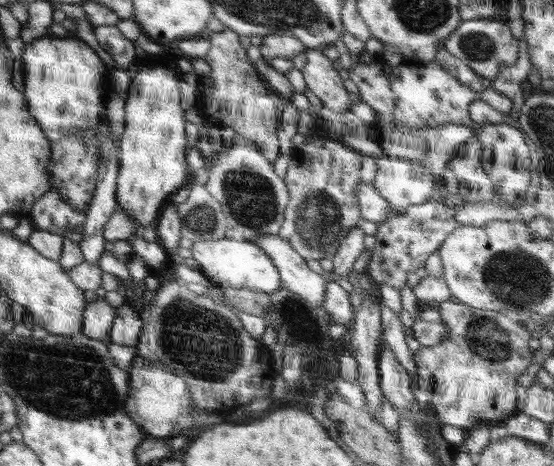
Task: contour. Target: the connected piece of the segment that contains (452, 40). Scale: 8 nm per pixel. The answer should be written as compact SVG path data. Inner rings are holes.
M504 18L470 19L447 37L443 46L450 55L463 61L474 73L486 79L496 79L503 67L510 67L518 59L518 41Z

